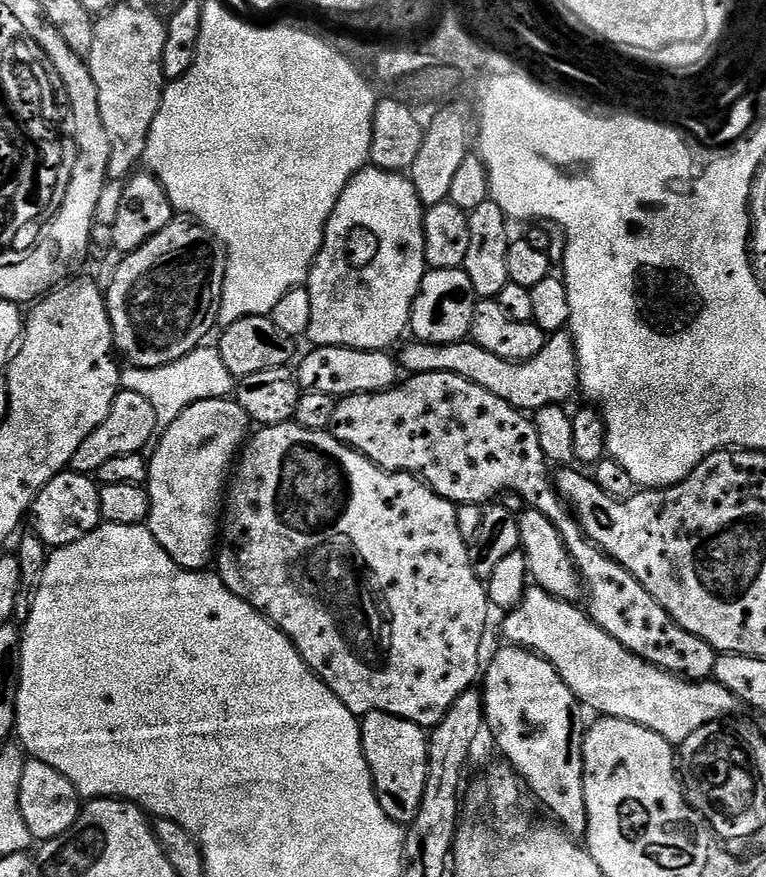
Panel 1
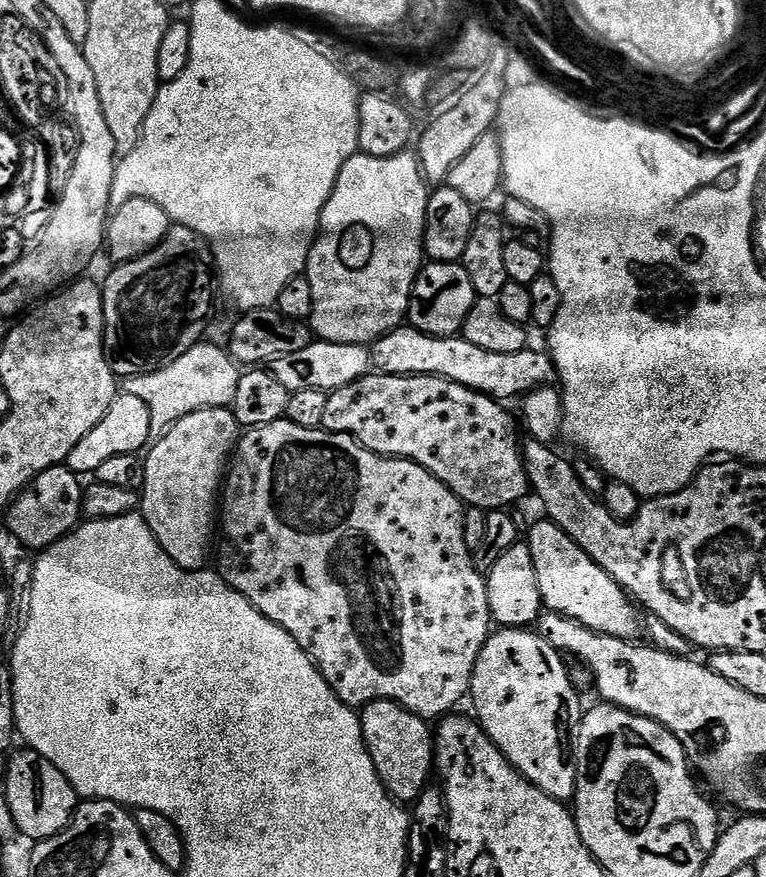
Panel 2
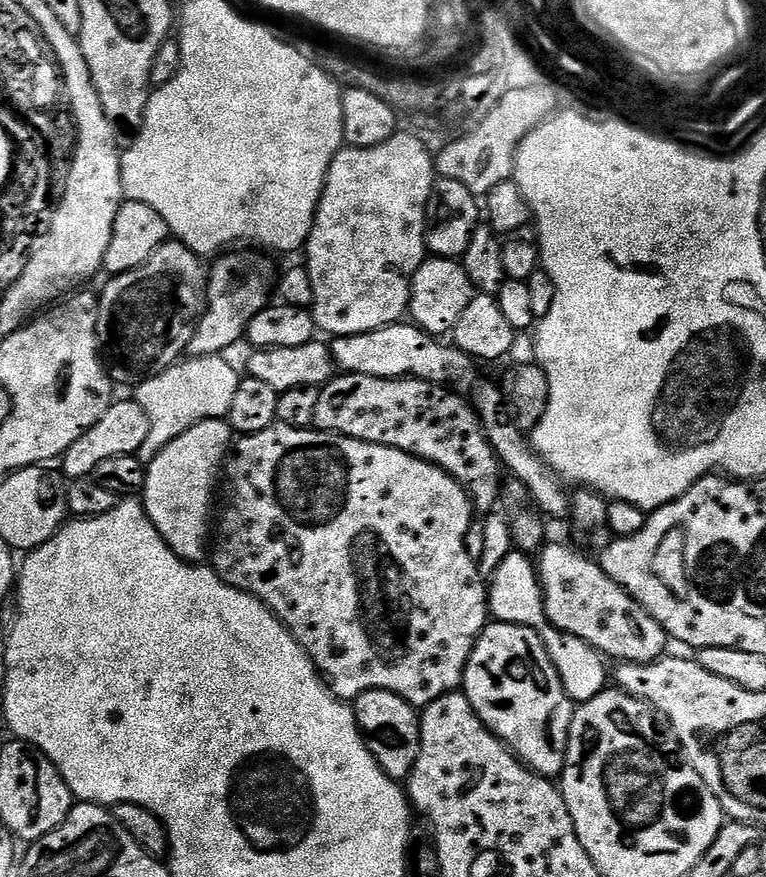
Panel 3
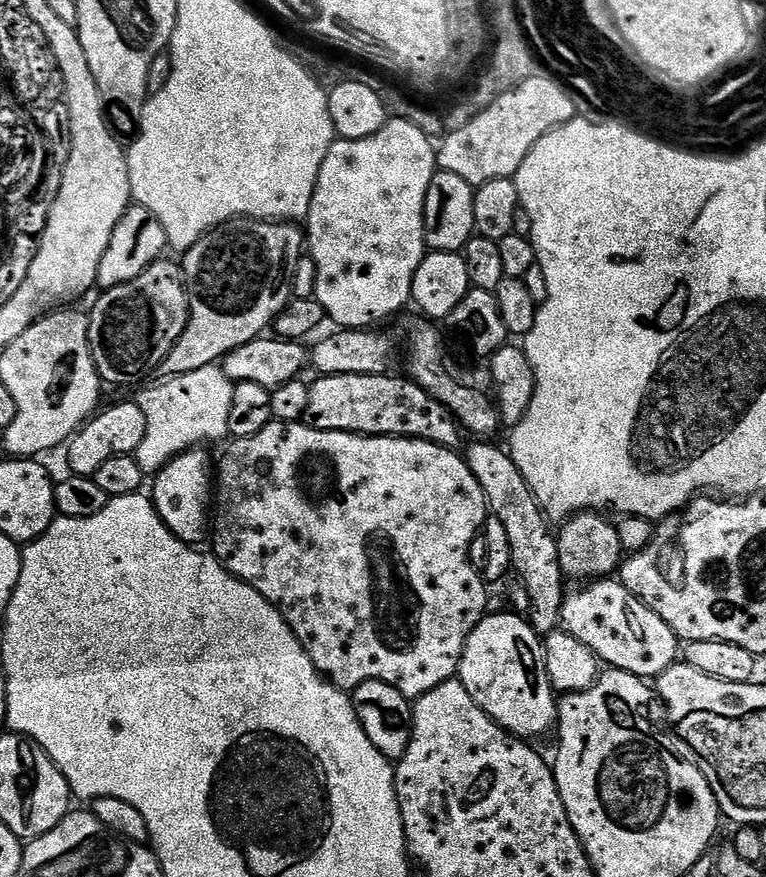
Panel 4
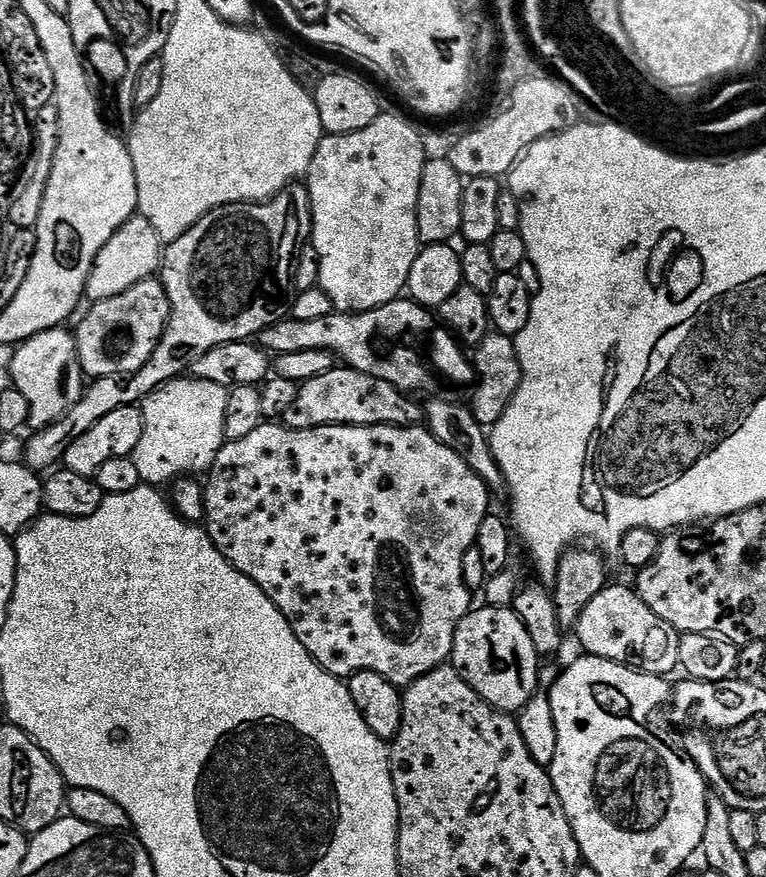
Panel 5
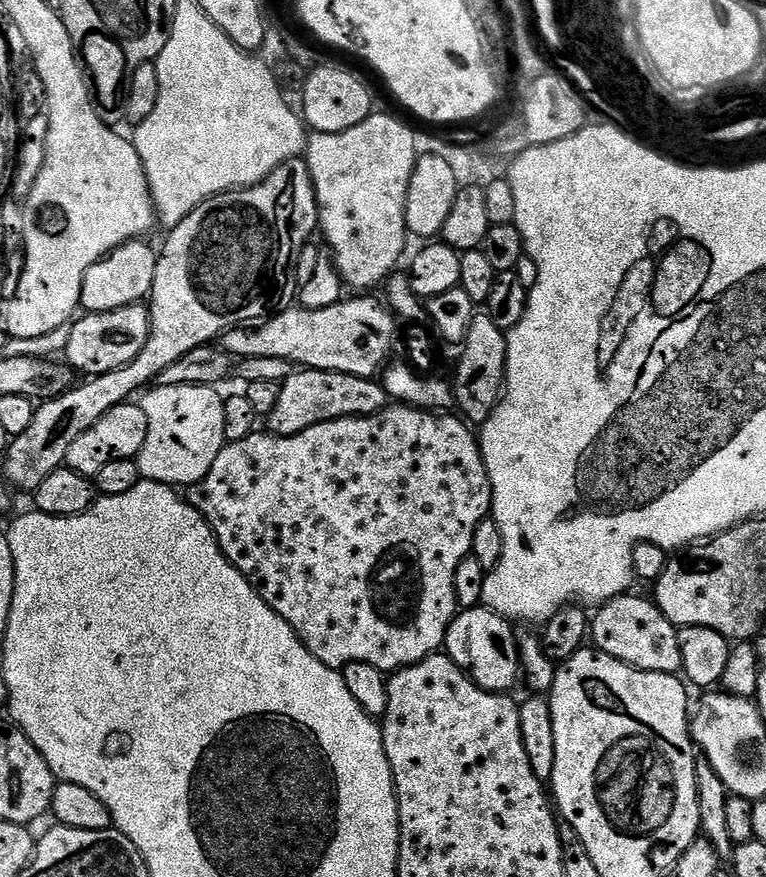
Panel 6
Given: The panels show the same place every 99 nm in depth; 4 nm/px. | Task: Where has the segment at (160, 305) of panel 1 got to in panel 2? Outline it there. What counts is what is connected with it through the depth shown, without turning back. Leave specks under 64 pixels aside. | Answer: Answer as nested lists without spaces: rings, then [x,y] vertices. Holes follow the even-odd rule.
[[[173,226],[166,238],[154,250],[128,264],[117,264],[108,281],[102,284],[104,293],[104,352],[108,365],[117,378],[154,374],[170,362],[182,358],[186,350],[201,343],[212,303],[218,296],[218,273],[212,249],[194,230]]]

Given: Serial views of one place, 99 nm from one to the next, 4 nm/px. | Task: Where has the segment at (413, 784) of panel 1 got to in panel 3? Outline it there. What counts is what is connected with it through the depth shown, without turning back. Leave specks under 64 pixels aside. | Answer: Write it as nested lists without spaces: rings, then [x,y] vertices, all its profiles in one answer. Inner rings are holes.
[[[370,690],[354,701],[356,721],[364,741],[374,754],[378,766],[391,780],[407,781],[414,770],[420,753],[420,716],[417,709],[408,704],[396,692]]]

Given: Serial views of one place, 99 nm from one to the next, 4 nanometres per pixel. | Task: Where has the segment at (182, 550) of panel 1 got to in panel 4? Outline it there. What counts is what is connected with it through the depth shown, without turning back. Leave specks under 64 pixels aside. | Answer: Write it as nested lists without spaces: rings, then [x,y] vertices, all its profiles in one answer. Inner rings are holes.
[[[203,447],[184,452],[170,461],[161,472],[155,473],[156,485],[150,491],[162,522],[182,542],[203,545],[210,532],[210,505],[214,500],[214,464],[208,461]]]

